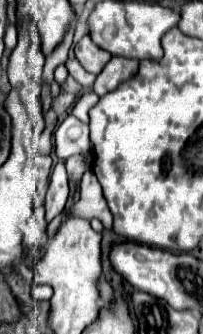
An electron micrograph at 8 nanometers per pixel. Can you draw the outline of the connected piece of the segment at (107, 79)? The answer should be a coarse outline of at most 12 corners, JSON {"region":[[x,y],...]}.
{"region":[[111,57],[93,91],[103,97],[139,71],[135,59]]}

